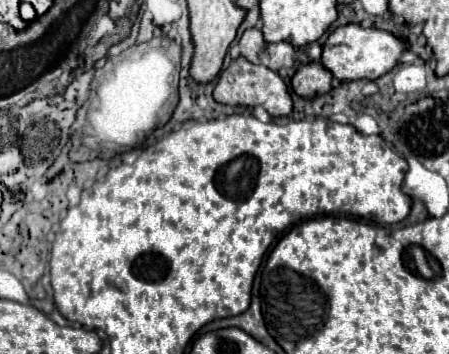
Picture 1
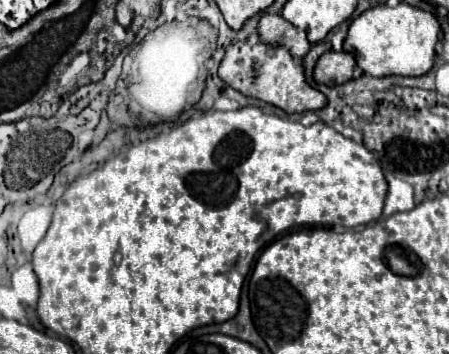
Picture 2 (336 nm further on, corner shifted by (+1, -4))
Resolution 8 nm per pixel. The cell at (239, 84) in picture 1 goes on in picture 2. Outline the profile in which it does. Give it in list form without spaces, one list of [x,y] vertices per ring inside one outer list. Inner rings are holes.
[[[262,41],[258,45],[230,43],[220,63],[218,75],[226,85],[240,91],[242,95],[262,99],[270,105],[284,109],[286,113],[304,113],[304,111],[316,111],[326,107],[326,95],[322,95],[318,89],[306,83],[302,63],[298,63],[290,55],[288,47],[272,47]]]

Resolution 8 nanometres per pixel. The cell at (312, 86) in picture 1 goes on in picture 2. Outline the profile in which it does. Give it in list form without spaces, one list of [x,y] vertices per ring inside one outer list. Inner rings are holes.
[[[328,51],[318,59],[314,67],[314,79],[326,85],[340,85],[354,77],[354,67],[356,67],[354,55],[346,51],[340,53]]]

